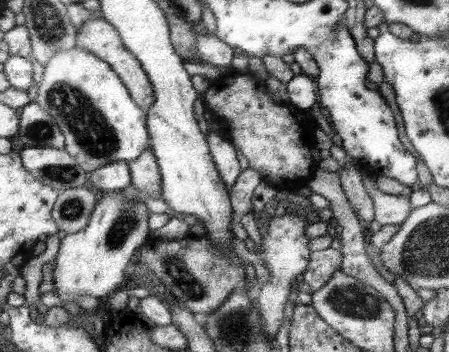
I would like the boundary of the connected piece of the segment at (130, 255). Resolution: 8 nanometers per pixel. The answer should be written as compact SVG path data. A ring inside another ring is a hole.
M134 186L124 192L106 192L92 214L88 228L62 240L62 248L56 258L58 268L54 278L58 296L62 300L72 302L74 298L84 294L96 296L98 300L108 300L114 292L118 292L124 282L126 268L136 262L138 252L152 238L152 214L144 200L138 200L140 194L142 192Z

